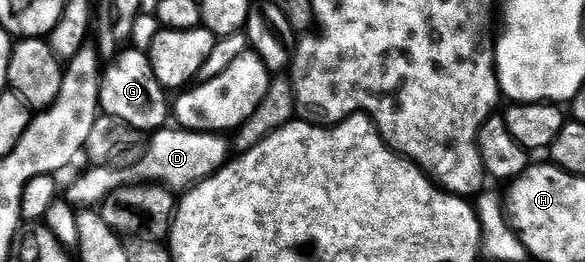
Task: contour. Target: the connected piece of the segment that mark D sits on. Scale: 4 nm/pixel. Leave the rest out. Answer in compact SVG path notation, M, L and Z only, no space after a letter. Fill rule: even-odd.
M163 127L157 130L143 146L141 157L130 166L93 166L64 189L64 199L78 209L88 209L98 204L114 190L128 185L155 184L171 191L194 188L208 176L206 160L210 149L206 146L207 134L194 133L191 129Z

